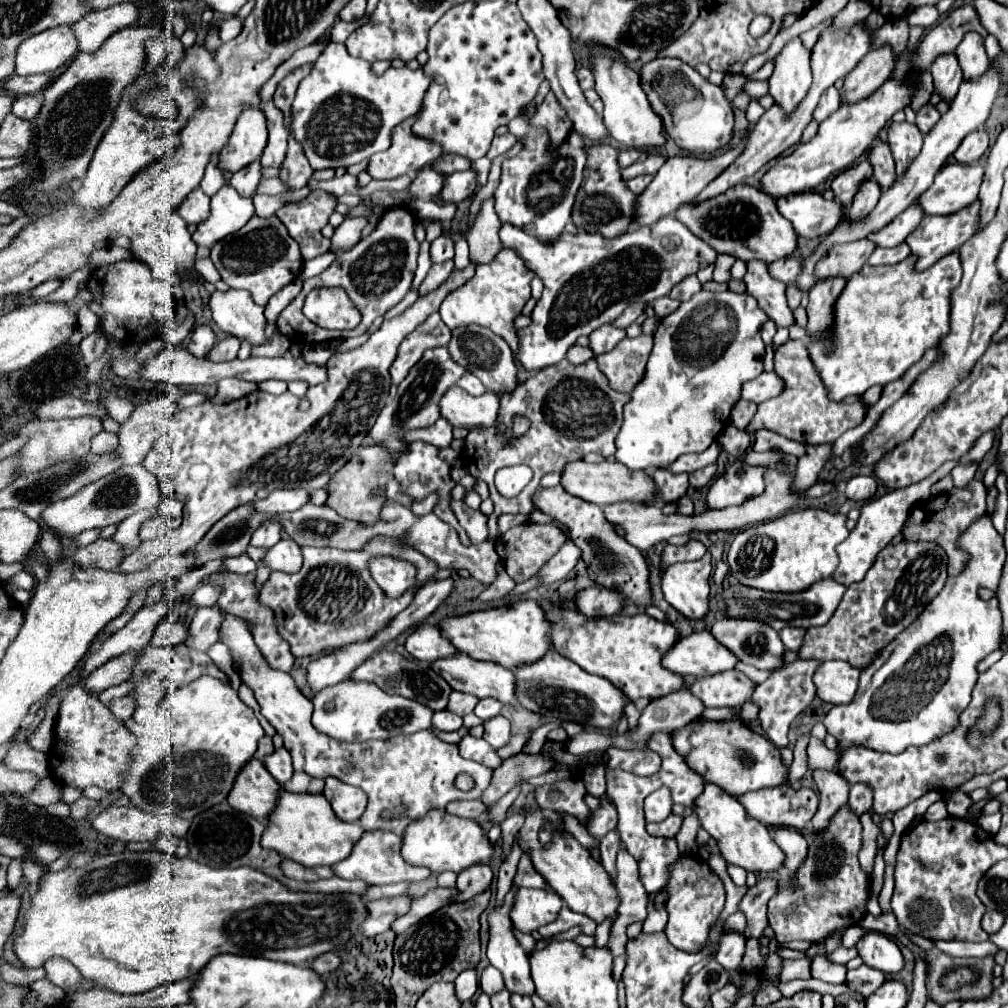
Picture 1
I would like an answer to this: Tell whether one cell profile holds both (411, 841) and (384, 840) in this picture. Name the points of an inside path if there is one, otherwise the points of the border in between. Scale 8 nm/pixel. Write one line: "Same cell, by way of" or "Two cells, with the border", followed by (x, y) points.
Two cells, with the border (401, 836), (401, 854), (404, 858), (404, 861), (407, 861), (410, 865), (426, 867), (426, 869), (429, 869), (431, 871), (432, 875)

